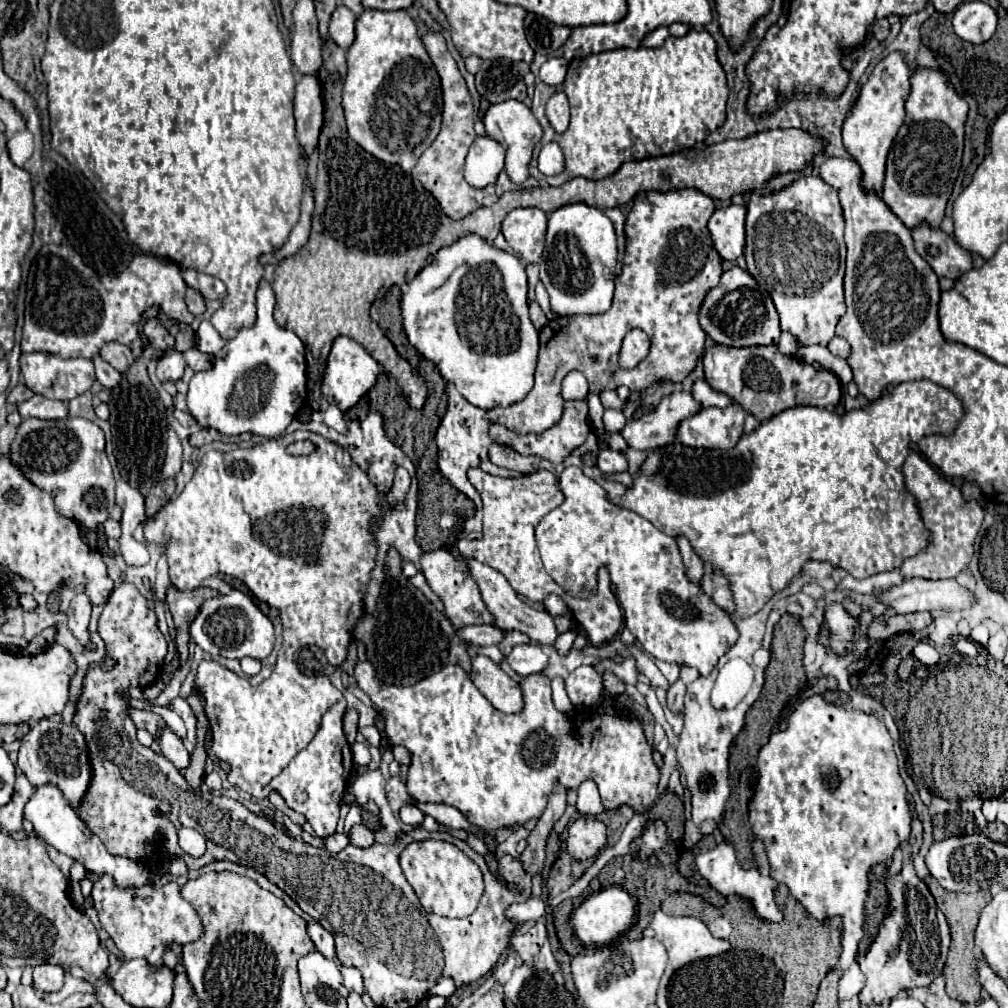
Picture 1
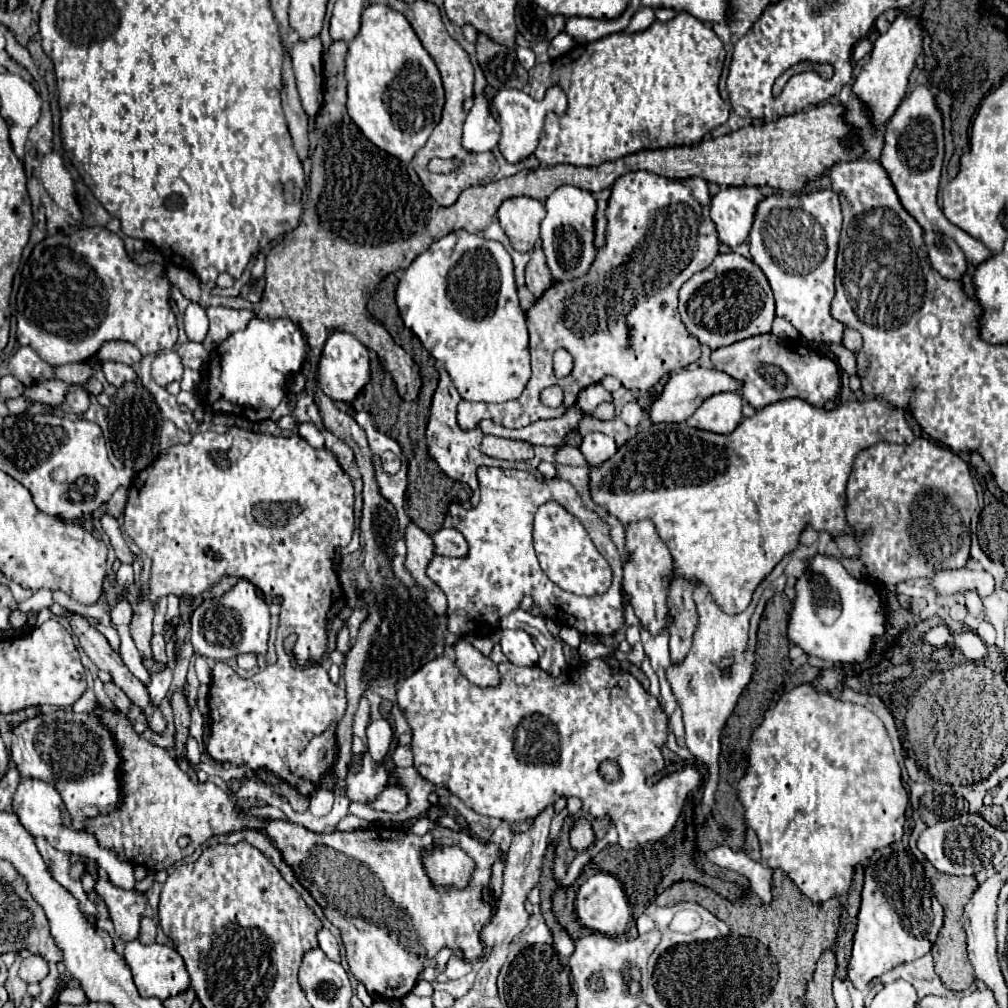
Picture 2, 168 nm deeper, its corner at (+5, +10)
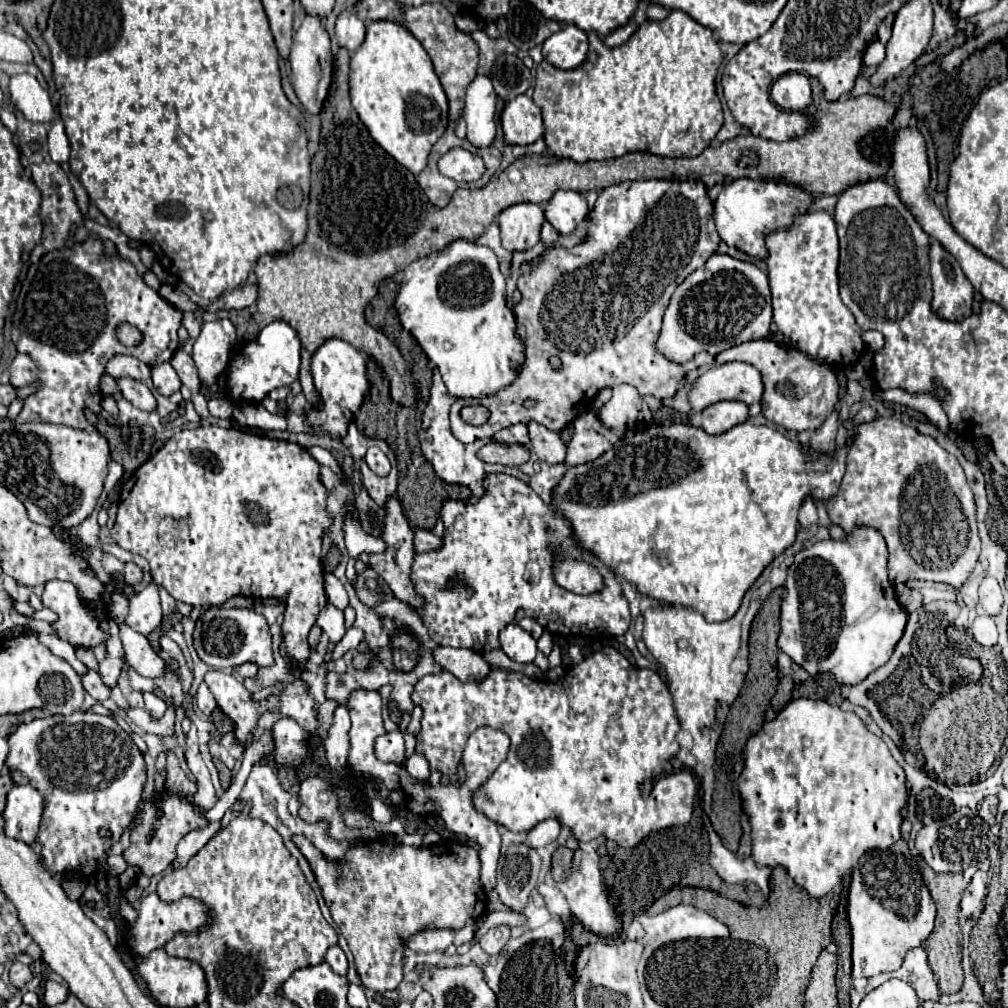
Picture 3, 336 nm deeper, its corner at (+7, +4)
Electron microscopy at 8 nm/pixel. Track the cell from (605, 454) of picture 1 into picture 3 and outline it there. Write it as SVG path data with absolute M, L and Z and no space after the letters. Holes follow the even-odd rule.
M583 413L575 419L575 423L573 423L575 433L573 433L571 441L567 443L565 467L589 463L611 447L611 443L591 427L593 421L595 421L595 417L591 413Z

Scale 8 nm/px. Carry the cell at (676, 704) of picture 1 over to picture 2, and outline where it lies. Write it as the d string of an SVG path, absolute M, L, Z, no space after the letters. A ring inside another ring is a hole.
M675 575L671 581L671 593L669 593L669 609L671 609L671 625L669 625L669 653L671 653L671 663L679 665L693 643L693 633L697 631L699 625L699 615L697 607L693 601L693 589L695 581L685 579L681 575Z

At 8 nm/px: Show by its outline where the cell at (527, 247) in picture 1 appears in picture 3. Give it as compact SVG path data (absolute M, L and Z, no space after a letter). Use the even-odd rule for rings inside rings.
M517 203L497 217L503 247L509 251L527 251L539 241L545 221L541 205Z

